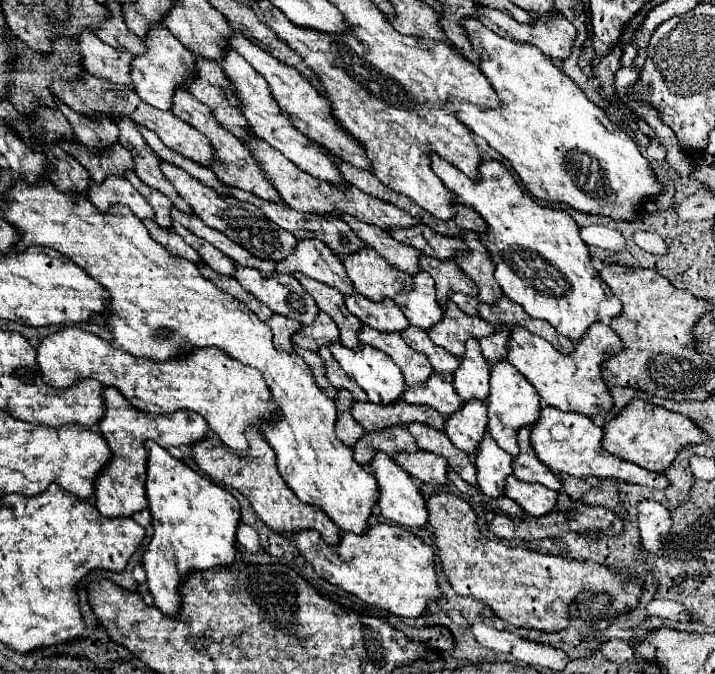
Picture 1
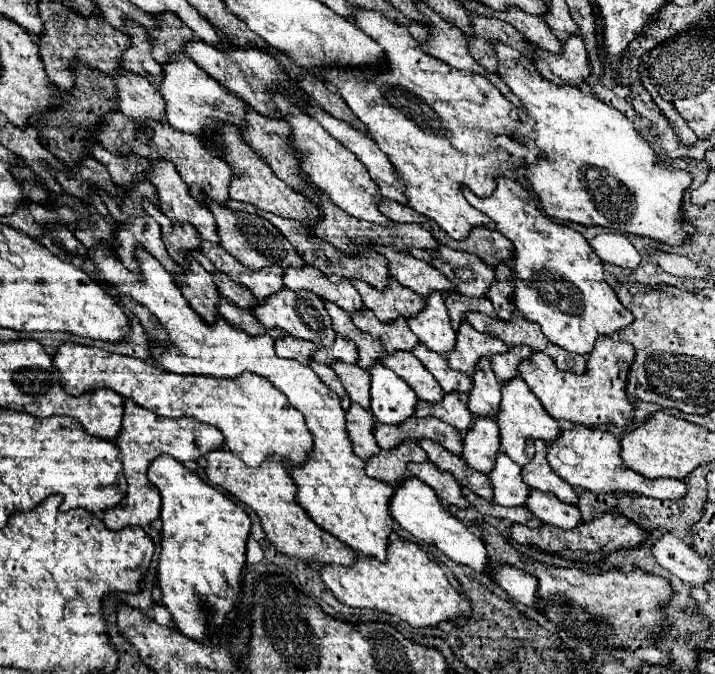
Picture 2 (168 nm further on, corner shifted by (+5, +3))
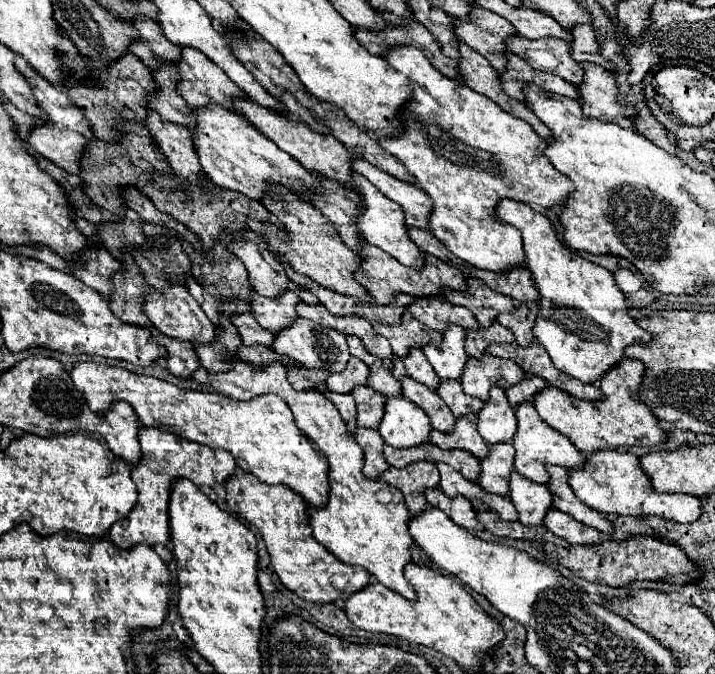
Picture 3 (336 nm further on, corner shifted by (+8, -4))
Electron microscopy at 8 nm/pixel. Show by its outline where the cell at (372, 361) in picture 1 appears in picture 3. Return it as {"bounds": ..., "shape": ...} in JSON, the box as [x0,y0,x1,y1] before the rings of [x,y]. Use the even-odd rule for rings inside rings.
{"bounds":[379,397,433,449],"shape":[[[405,397],[387,399],[385,417],[379,425],[379,433],[387,445],[395,449],[409,449],[429,443],[433,427],[425,411]]]}

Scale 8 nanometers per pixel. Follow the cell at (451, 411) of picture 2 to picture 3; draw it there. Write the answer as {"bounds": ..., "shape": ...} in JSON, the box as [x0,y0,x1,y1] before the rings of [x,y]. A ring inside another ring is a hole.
{"bounds":[433,413,489,459],"shape":[[[469,413],[469,417],[459,417],[457,419],[457,429],[445,437],[445,433],[433,431],[433,445],[441,447],[443,451],[453,451],[453,449],[463,449],[473,453],[477,459],[487,457],[489,445],[483,441],[483,437],[477,431],[477,415]]]}

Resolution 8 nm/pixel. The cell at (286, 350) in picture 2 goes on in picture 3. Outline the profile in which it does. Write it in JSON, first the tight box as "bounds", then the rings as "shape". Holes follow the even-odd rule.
{"bounds":[287,367,329,389],"shape":[[[287,367],[289,383],[295,389],[317,389],[319,385],[325,385],[329,371],[325,369],[305,369],[305,367]]]}

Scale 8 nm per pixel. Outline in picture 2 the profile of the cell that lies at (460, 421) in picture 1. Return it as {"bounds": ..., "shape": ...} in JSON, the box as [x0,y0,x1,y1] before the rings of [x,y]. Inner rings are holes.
{"bounds":[462,416,500,474],"shape":[[[480,416],[472,422],[470,430],[462,432],[462,458],[474,470],[488,474],[492,470],[492,458],[500,450],[498,426],[490,416]]]}

